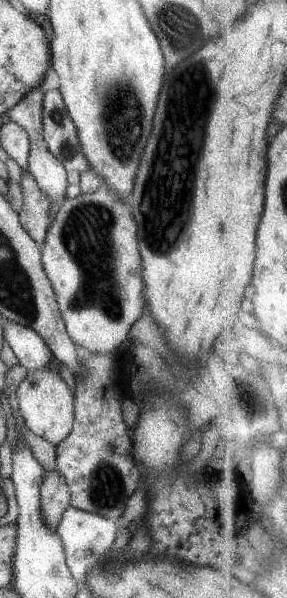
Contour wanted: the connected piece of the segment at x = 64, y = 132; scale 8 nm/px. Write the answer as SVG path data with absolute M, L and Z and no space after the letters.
M59 89L43 94L43 137L50 152L68 170L88 171L91 164L82 150L78 131Z

